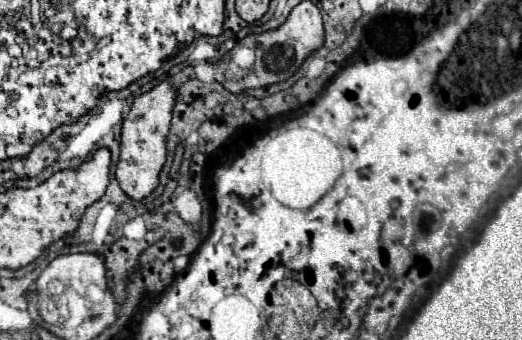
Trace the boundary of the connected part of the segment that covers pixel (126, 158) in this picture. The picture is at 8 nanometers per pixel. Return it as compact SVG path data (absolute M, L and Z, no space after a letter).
M162 81L152 91L134 99L132 109L122 125L122 151L116 169L116 179L126 191L126 195L136 201L150 195L158 185L158 175L166 161L166 135L170 129L176 99L176 89L168 81Z

